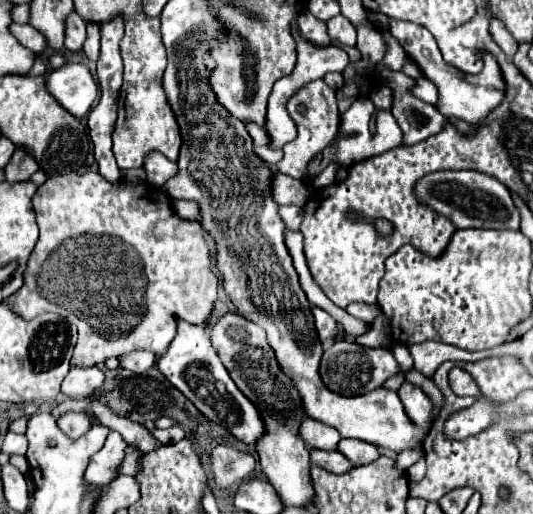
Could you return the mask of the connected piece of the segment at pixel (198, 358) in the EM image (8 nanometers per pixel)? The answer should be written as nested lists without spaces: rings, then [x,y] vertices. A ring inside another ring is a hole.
[[[212,312],[206,316],[202,324],[190,324],[182,318],[178,318],[178,334],[176,340],[170,342],[166,354],[158,356],[156,368],[166,376],[166,380],[176,386],[208,420],[220,424],[226,428],[232,436],[236,436],[244,444],[256,444],[258,438],[264,434],[264,424],[260,418],[260,412],[254,404],[248,402],[248,398],[238,390],[238,386],[232,382],[228,370],[220,362],[210,336],[206,334],[208,322],[212,318]]]

